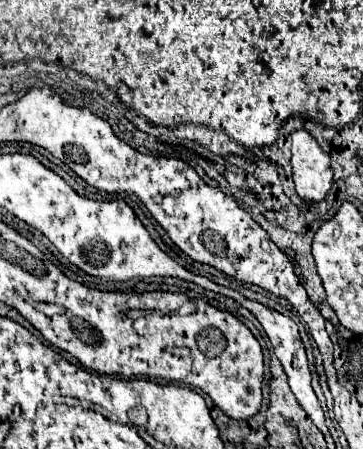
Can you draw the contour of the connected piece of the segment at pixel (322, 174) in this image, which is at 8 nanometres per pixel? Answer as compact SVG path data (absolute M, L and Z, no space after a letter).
M307 130L293 132L291 152L293 152L291 156L293 182L297 194L309 202L323 200L333 184L329 154L321 150L321 146Z

